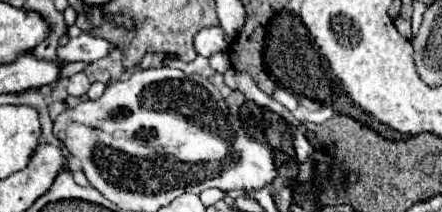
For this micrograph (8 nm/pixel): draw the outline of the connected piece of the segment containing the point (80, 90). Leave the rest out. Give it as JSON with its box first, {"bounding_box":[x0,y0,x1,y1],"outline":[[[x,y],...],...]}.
{"bounding_box":[67,72,91,96],"outline":[[[79,72],[79,74],[75,74],[75,76],[69,78],[69,82],[67,82],[67,92],[69,92],[71,96],[83,96],[83,94],[87,94],[89,86],[91,86],[91,82],[87,80],[87,76],[85,76],[83,72]]]}

